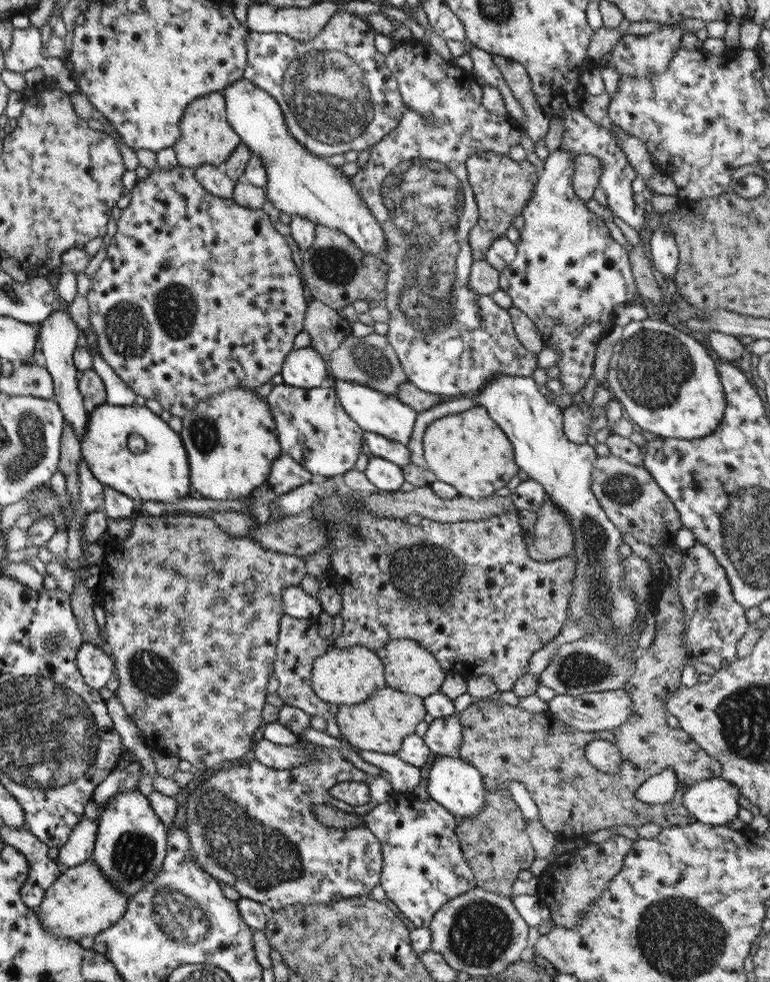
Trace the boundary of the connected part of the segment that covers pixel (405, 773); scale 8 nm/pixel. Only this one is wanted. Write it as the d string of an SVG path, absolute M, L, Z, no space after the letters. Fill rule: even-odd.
M354 747L353 749L364 762L378 766L387 772L392 791L412 792L424 775L424 770L403 762L396 754L386 755L368 750L359 750L359 748Z

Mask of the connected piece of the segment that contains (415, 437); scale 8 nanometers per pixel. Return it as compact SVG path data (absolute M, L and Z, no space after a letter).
M499 374L491 378L481 391L473 396L463 396L457 400L440 403L431 409L416 414L411 440L407 443L410 452L409 462L427 470L423 459L422 438L425 428L447 414L459 414L469 408L483 406L494 424L505 434L511 443L515 465L523 477L539 482L546 496L559 508L559 512L569 520L572 531L575 558L575 575L571 579L571 593L567 597L567 615L575 624L585 626L585 638L595 638L611 646L611 650L621 658L635 659L640 653L635 641L619 641L631 638L631 622L638 613L634 593L623 587L623 561L617 549L622 543L621 533L605 516L597 504L595 495L589 489L594 460L597 458L593 447L575 444L565 439L562 432L562 412L554 403L550 403L537 390L531 377L505 376Z

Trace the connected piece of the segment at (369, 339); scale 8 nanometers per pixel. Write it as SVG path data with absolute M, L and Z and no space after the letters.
M347 333L339 346L329 354L328 359L328 372L334 379L363 384L383 395L395 396L397 386L407 382L407 375L403 373L395 351L386 337L377 333L367 334L363 337L355 337L351 333Z

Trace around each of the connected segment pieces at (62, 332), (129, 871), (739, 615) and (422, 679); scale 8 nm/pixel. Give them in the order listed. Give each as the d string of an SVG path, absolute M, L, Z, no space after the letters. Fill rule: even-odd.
M59 308L59 310L51 312L39 325L41 327L38 332L37 342L44 359L44 367L53 380L53 400L57 404L64 422L70 425L71 431L79 442L85 435L88 422L88 412L85 410L85 406L83 406L84 398L80 396L77 390L79 371L75 368L72 361L72 352L76 347L75 340L81 332L73 324L73 320L69 318L65 308Z
M138 790L117 792L98 813L95 827L95 842L90 860L99 868L98 872L125 899L135 895L151 883L161 868L166 850L167 827L161 824L149 802Z
M695 543L682 551L675 592L683 606L683 650L687 657L719 670L735 661L735 644L747 628L745 609L735 602L725 570L705 546Z
M395 639L387 641L385 645L376 650L376 655L383 666L386 686L397 689L399 692L425 698L431 693L438 692L446 676L446 671L437 663L437 659L413 640Z

